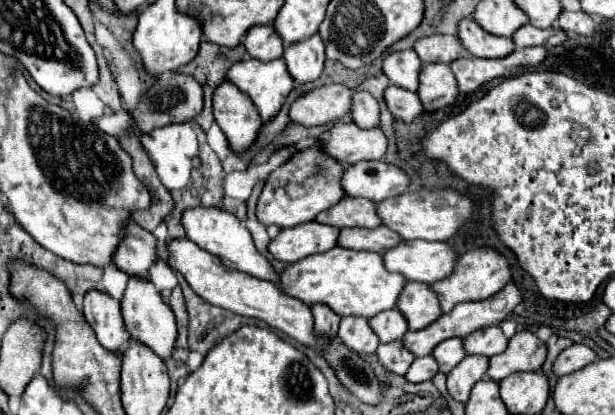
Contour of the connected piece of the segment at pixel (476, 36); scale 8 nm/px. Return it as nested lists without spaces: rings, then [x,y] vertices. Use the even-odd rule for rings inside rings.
[[[466,17],[458,23],[458,39],[472,57],[506,57],[514,51],[514,43],[508,37],[496,37],[486,33],[474,19]]]

